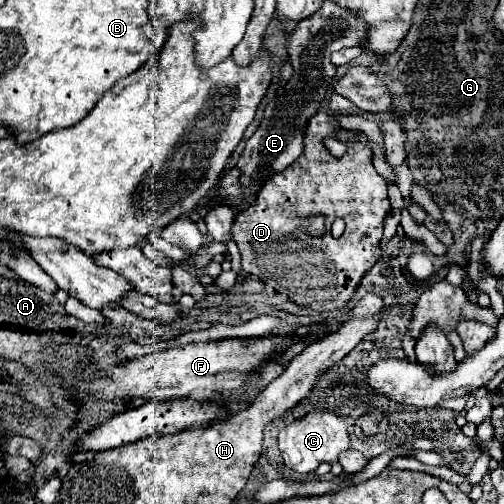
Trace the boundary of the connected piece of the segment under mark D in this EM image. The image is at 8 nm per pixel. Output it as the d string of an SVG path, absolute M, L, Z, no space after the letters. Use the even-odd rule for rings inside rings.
M314 114L304 130L302 156L286 170L270 174L260 186L256 202L248 210L240 210L232 222L232 238L240 248L244 274L260 278L266 286L278 294L286 294L296 304L332 302L332 310L348 304L360 278L382 258L382 226L390 212L386 180L374 170L370 148L350 142L342 158L332 156L324 148L322 140L334 136L336 126L338 122L332 114ZM310 214L326 216L326 234L320 238L308 238L292 222L294 216ZM334 218L344 218L346 222L342 238L330 234Z

